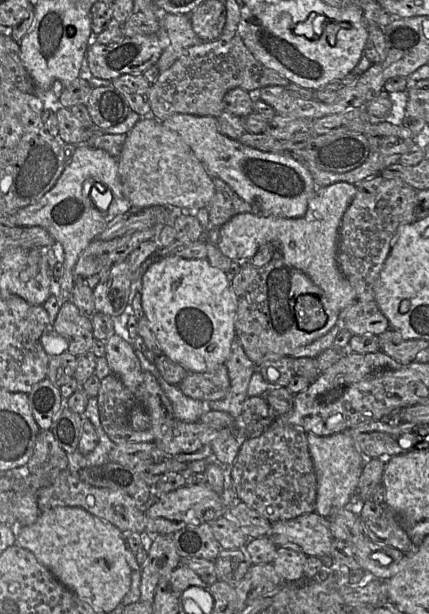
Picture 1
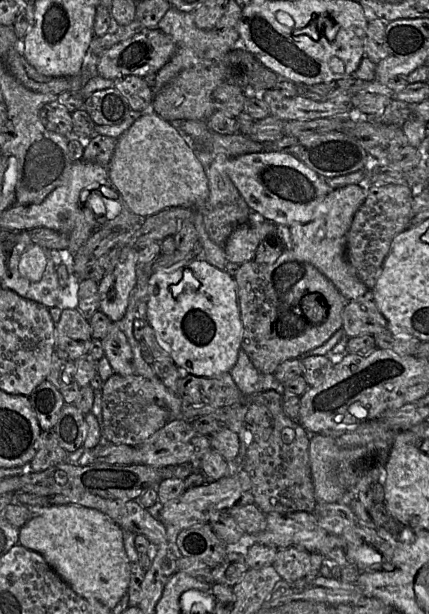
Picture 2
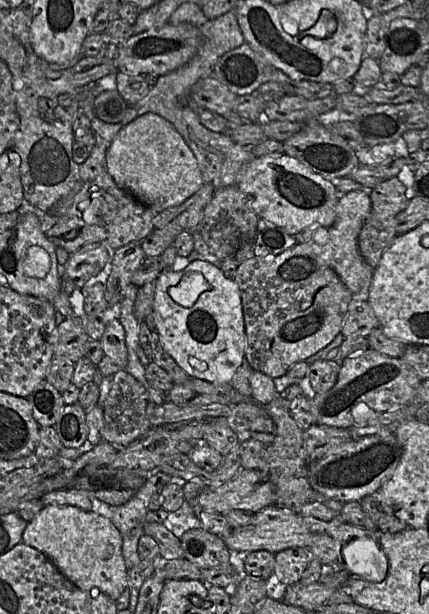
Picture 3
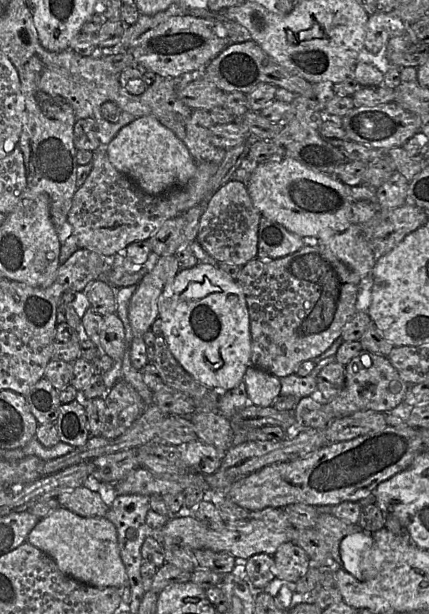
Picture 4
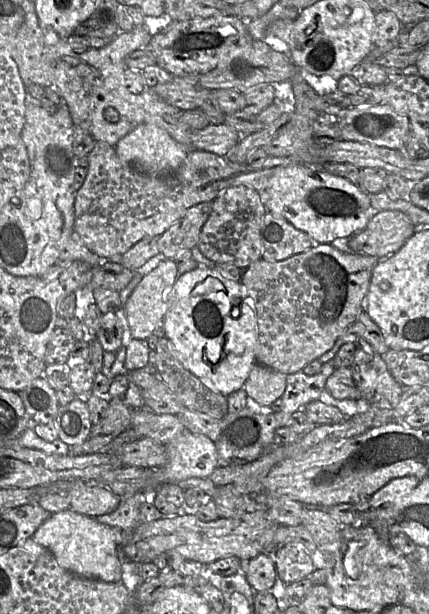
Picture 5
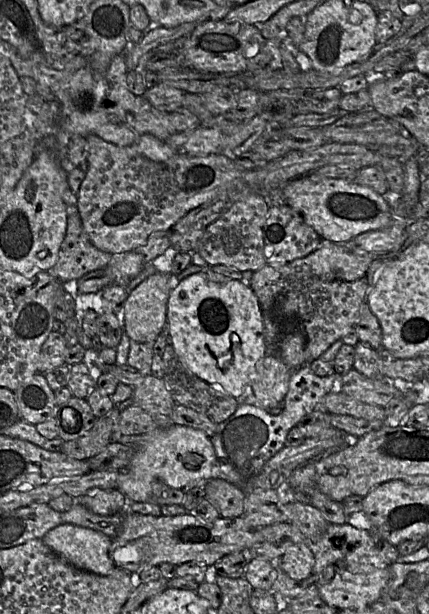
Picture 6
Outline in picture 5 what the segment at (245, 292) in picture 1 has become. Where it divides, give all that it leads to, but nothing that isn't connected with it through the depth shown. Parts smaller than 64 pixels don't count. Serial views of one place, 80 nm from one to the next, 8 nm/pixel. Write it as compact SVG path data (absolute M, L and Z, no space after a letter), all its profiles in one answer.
M322 243L283 261L268 262L260 259L253 262L246 269L243 269L241 283L245 286L249 297L253 301L257 316L256 363L281 372L285 375L290 375L301 371L307 364L317 360L324 353L329 351L335 342L341 338L344 332L356 322L362 311L362 300L368 294L373 269L384 259L386 258L376 258L365 254L343 252L329 243Z

